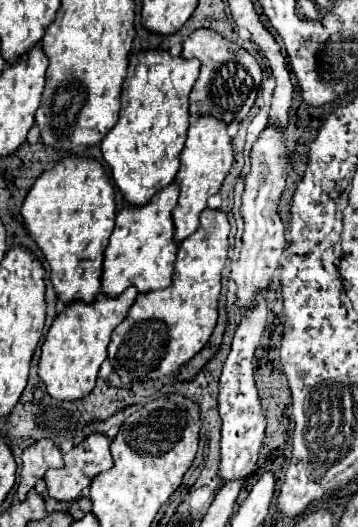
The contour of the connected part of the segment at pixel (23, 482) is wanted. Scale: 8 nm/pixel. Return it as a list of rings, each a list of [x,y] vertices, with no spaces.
[[[40,439],[34,445],[24,449],[22,463],[24,463],[24,467],[20,473],[20,485],[18,485],[16,493],[24,501],[26,493],[36,485],[38,479],[44,477],[44,473],[48,469],[62,467],[62,453],[54,441]]]

